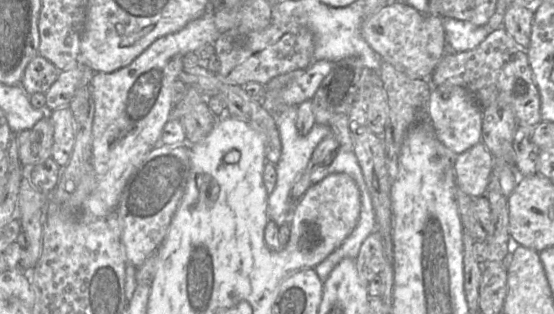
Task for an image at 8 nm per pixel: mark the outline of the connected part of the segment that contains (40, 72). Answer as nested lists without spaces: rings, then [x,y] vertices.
[[[38,54],[27,65],[20,86],[28,95],[45,94],[56,81],[59,72],[50,61]]]

